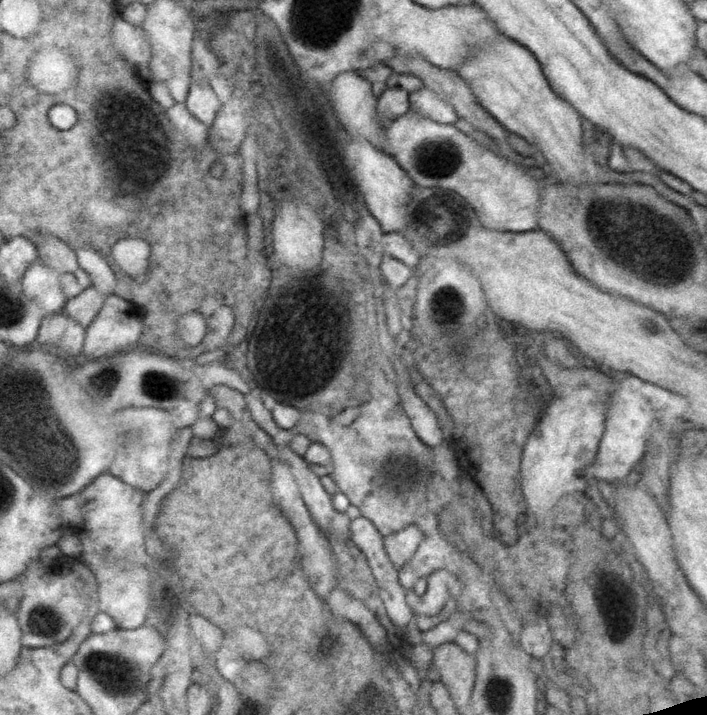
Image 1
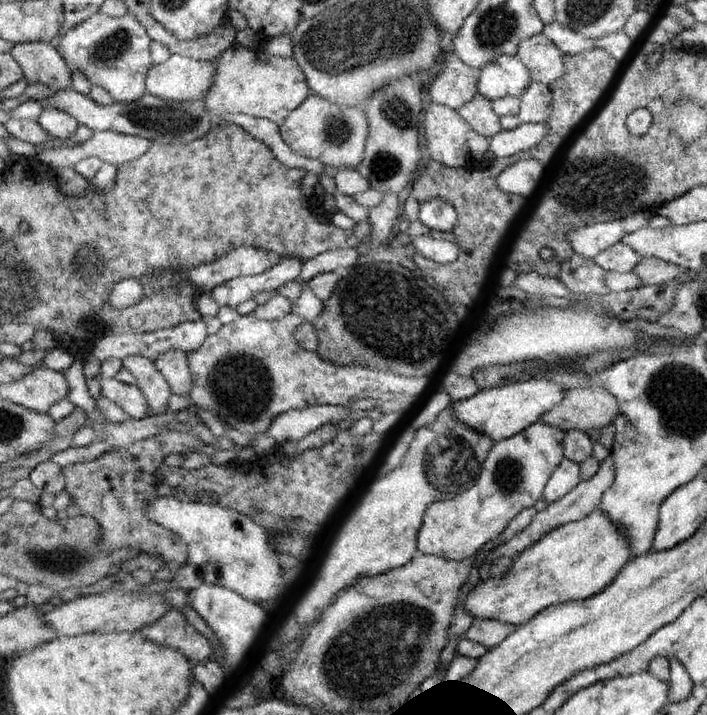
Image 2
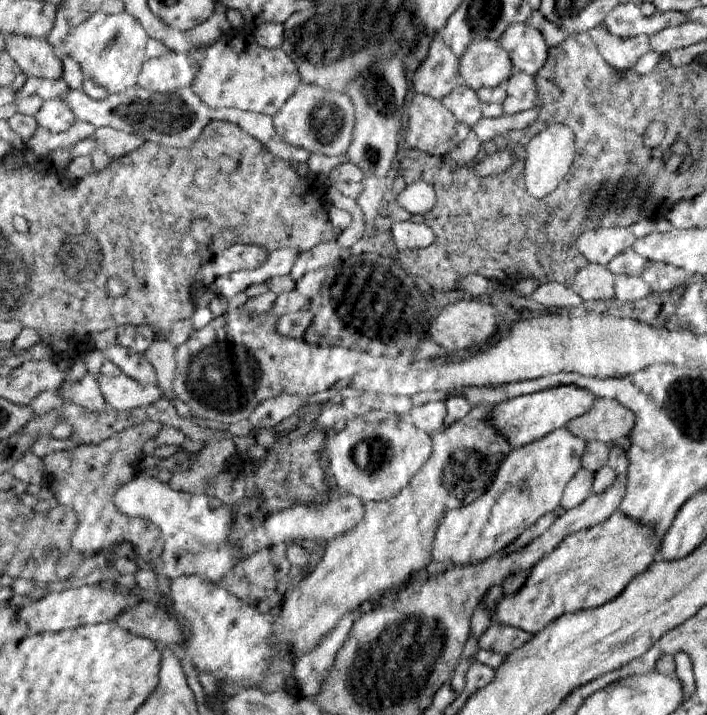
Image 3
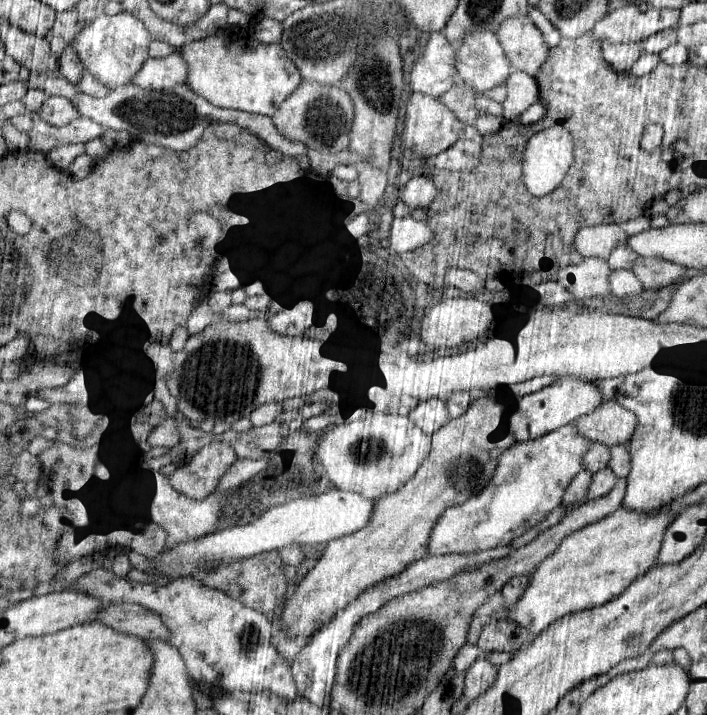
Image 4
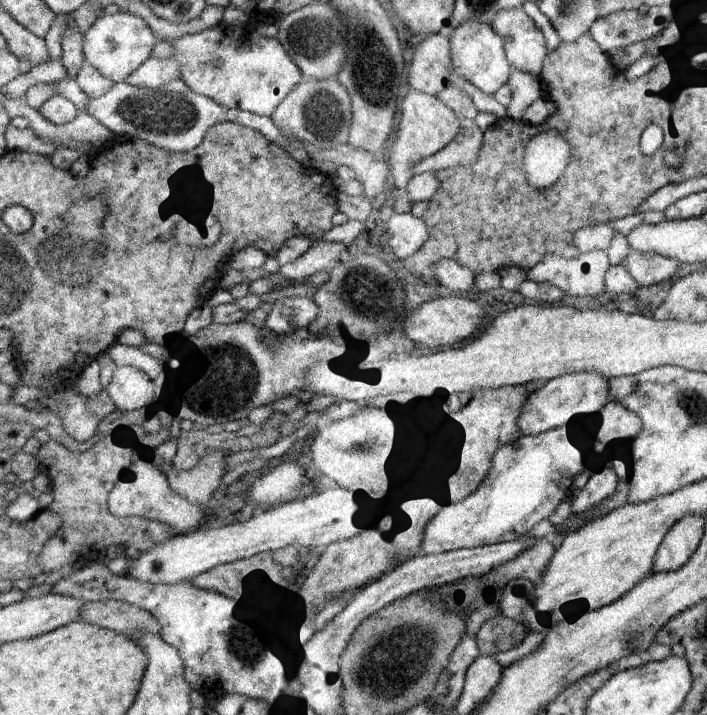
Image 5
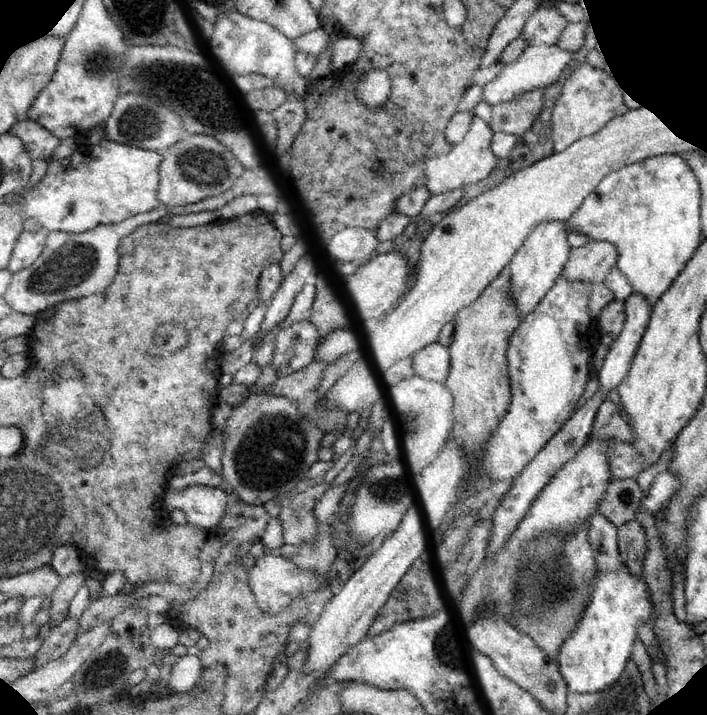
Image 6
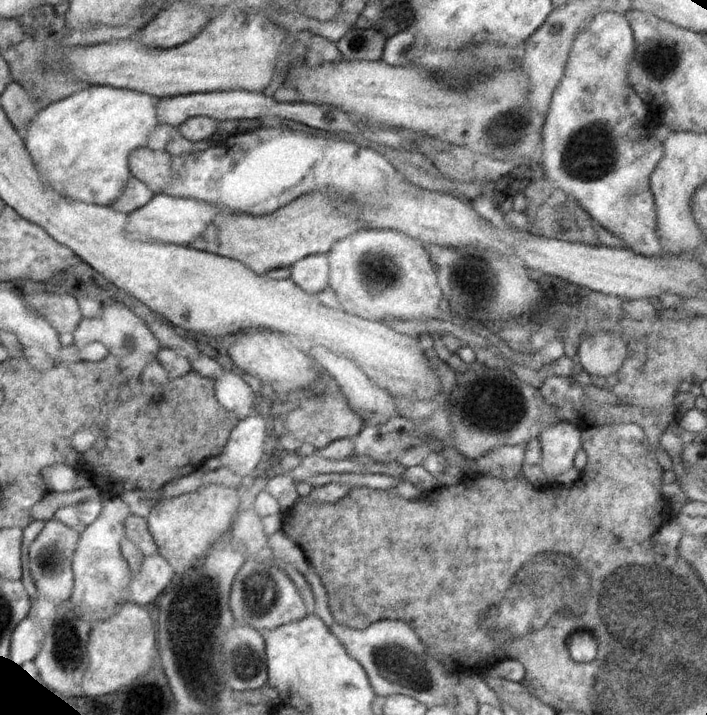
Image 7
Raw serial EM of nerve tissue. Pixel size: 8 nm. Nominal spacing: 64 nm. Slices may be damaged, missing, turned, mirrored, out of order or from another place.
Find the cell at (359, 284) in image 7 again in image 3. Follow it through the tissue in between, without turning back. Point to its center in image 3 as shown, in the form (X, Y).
(374, 462)

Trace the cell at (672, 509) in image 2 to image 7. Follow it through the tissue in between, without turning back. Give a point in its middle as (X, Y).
(173, 23)

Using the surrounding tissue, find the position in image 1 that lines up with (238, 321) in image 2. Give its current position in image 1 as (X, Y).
(341, 488)

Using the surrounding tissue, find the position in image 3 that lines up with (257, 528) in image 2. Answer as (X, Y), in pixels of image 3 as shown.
(231, 512)

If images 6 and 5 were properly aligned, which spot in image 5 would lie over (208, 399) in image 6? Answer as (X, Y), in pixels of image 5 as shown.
(195, 301)

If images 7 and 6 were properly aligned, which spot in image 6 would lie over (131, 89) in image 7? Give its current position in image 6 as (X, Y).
(678, 273)

